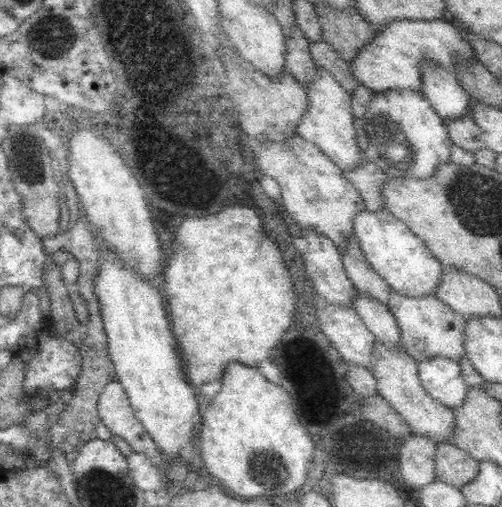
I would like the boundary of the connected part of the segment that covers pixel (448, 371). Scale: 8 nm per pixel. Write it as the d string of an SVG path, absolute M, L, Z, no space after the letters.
M428 357L418 363L418 377L430 397L444 403L448 409L464 405L468 383L462 377L458 361L448 357Z

